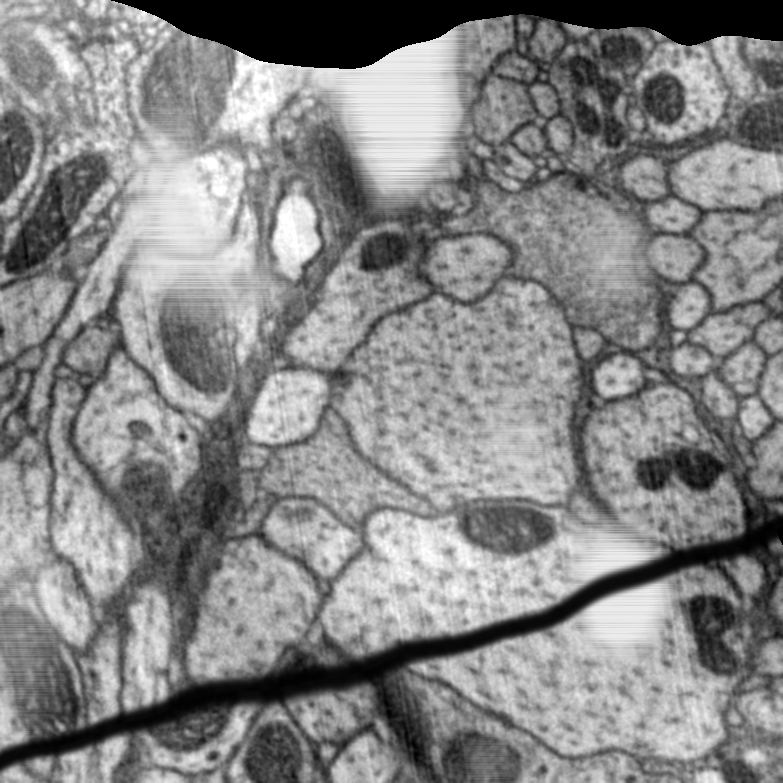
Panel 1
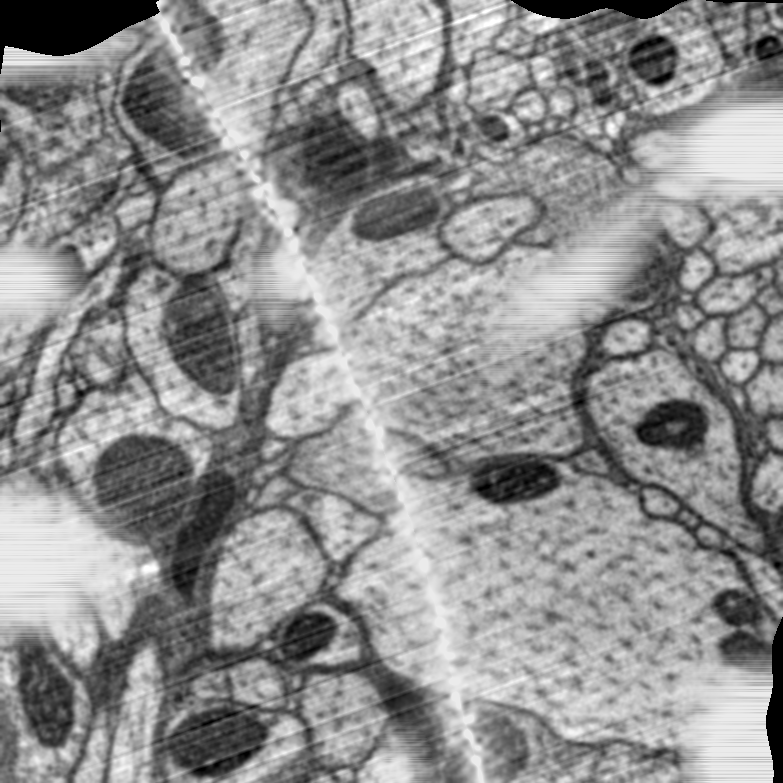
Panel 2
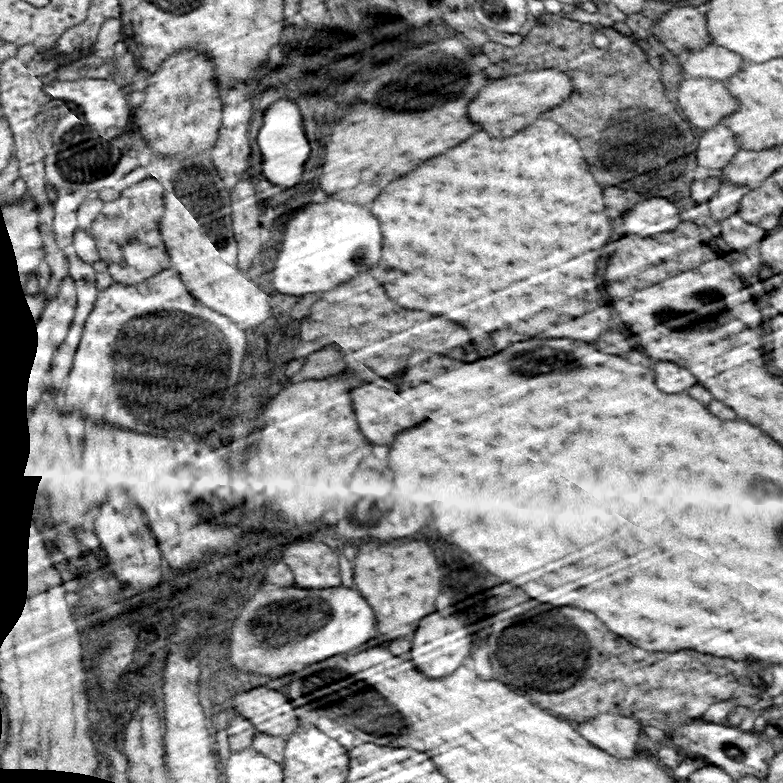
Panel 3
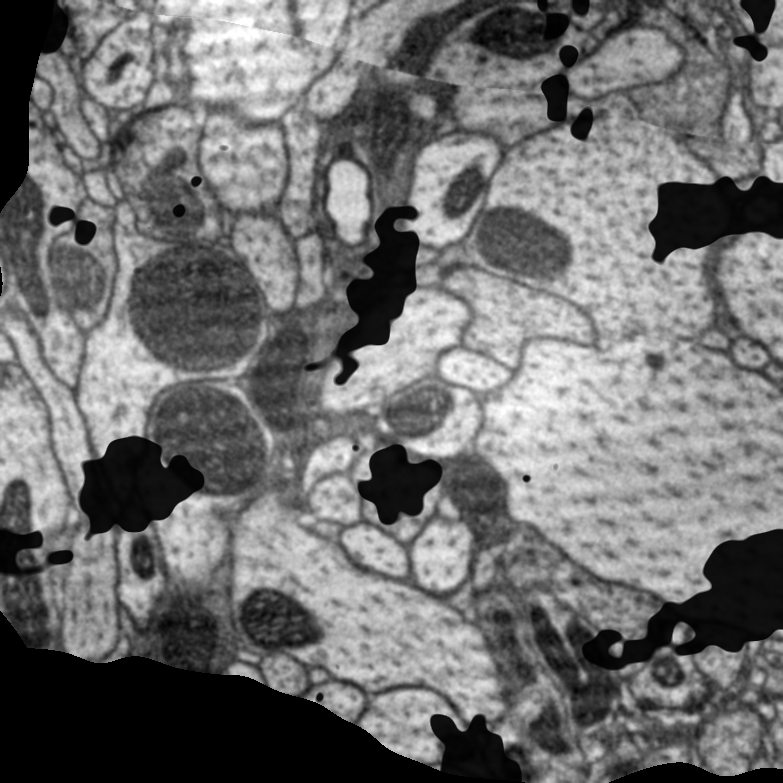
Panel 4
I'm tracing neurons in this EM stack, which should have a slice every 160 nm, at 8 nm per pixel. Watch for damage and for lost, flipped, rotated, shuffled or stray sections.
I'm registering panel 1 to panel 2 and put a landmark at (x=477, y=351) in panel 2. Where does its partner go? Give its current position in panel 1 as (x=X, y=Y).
(x=490, y=392)

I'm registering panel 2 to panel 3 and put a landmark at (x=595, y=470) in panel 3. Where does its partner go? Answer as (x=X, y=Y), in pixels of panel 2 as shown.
(x=590, y=588)

